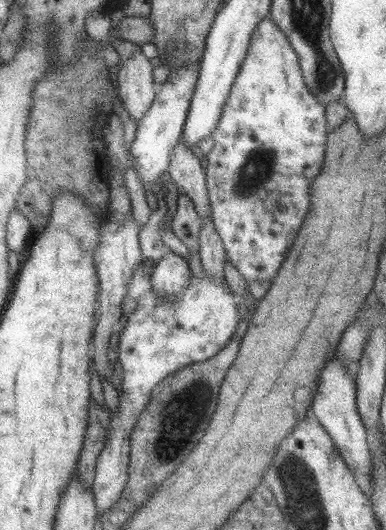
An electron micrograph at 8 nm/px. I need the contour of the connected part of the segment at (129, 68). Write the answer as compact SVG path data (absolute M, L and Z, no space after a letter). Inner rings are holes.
M137 52L129 57L129 59L126 59L123 64L119 66L117 74L112 76L115 90L117 90L118 96L122 100L122 105L129 116L132 117L132 120L136 121L136 124L138 124L140 118L149 110L156 95L156 92L153 91L153 81L151 77L152 67L151 63L149 63L149 58L142 52Z

